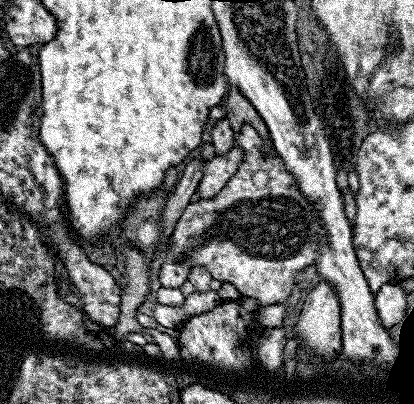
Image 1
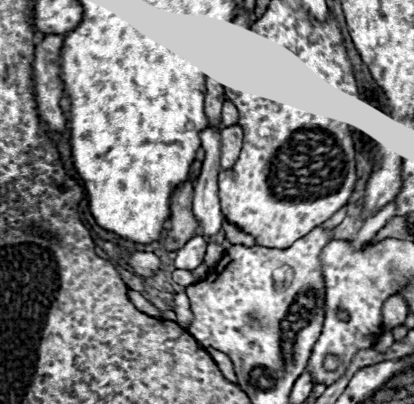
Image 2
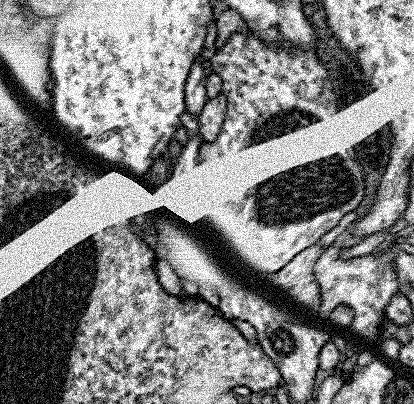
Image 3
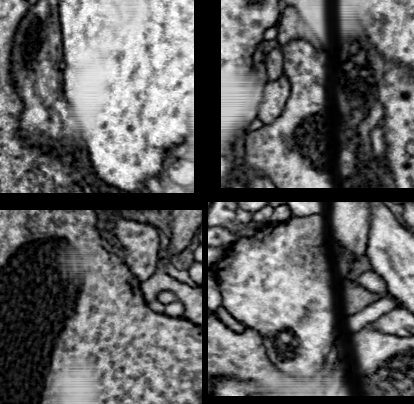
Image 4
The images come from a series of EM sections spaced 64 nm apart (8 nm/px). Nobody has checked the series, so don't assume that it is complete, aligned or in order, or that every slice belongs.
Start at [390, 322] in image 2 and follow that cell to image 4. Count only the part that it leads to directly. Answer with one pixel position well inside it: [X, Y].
[369, 280]

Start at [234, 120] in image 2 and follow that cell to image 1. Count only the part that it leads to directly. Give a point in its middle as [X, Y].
[223, 136]

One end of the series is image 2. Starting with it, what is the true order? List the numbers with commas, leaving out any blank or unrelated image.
2, 3, 4, 1

